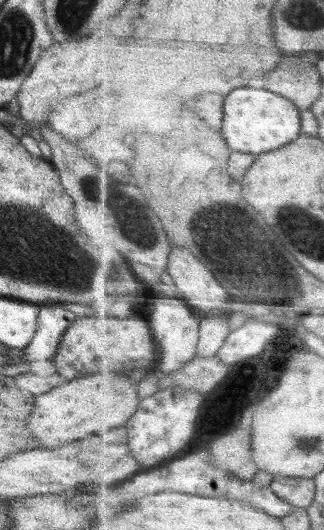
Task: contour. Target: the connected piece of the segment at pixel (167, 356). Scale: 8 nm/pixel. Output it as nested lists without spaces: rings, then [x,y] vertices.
[[[157,284],[153,289],[156,301],[155,311],[148,318],[151,321],[151,327],[156,335],[156,342],[160,349],[159,363],[156,363],[158,369],[166,376],[183,369],[188,362],[198,357],[198,350],[201,343],[201,321],[194,309],[189,305],[180,289],[175,285],[166,286]]]

